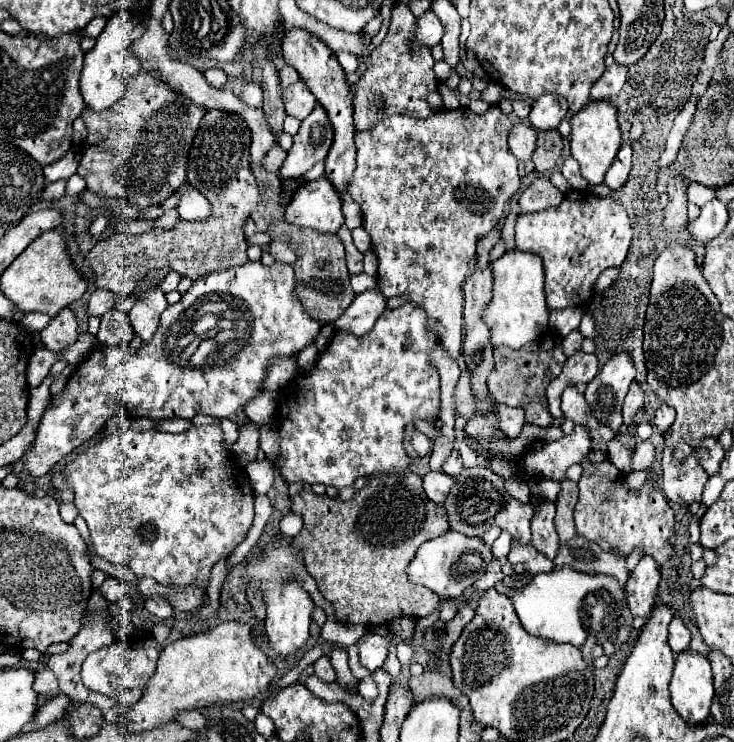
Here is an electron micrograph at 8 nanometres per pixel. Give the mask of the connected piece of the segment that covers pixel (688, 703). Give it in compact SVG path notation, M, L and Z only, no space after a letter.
M687 650L683 656L677 656L669 690L675 710L687 724L699 726L709 720L713 672L705 656L691 650Z

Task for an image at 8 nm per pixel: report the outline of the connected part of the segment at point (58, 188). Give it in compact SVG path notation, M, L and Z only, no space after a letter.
M59 180L55 184L47 184L41 192L41 200L57 200L65 194L65 180Z

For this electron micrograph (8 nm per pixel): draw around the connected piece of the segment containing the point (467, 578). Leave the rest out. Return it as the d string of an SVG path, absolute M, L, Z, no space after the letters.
M447 530L445 534L427 540L419 548L415 560L407 568L407 576L411 582L433 590L441 600L455 600L465 592L465 588L473 586L485 574L485 568L491 564L491 560L491 548L483 544L481 538L469 538L455 530Z

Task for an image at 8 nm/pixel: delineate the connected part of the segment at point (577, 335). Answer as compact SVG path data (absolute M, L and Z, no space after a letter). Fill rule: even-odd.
M579 330L571 332L571 334L563 340L563 352L565 352L565 356L571 356L571 354L575 354L577 350L581 350L581 342L583 342L581 332L579 332Z

